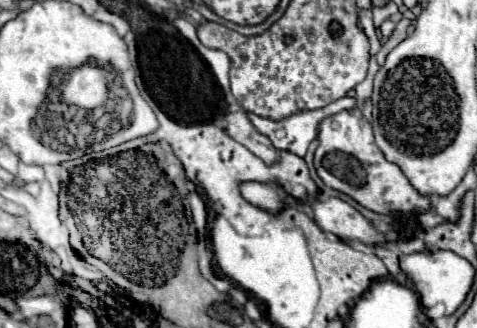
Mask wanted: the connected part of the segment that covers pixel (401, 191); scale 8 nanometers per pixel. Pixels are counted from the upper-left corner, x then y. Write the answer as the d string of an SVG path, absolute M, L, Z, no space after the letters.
M358 107L326 117L318 129L318 141L320 145L314 155L314 165L320 179L328 187L346 193L362 207L376 213L426 213L424 209L430 207L430 199L418 195L418 191L410 185L400 167L390 163L382 155L382 151L374 143L372 125L364 119Z

